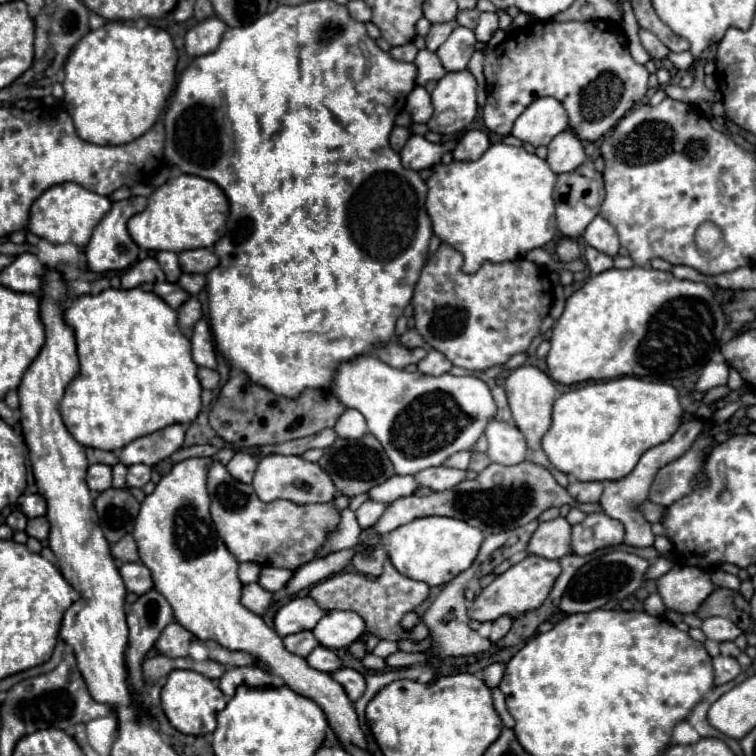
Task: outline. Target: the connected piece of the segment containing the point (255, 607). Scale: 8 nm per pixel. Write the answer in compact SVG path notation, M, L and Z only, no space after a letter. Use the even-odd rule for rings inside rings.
M250 583L250 585L244 585L242 605L256 615L264 615L274 605L274 595L262 589L258 583Z

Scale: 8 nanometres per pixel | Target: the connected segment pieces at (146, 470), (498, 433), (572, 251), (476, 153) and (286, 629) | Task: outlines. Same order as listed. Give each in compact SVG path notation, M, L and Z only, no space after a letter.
M130 465L128 467L128 477L126 477L126 487L144 487L150 481L152 467L148 465Z
M492 419L492 421L488 421L484 435L488 439L486 453L492 459L492 463L516 465L516 463L528 459L528 455L530 455L530 451L526 447L526 437L524 437L524 433L520 433L520 429L516 429L514 423Z
M562 237L558 243L556 243L556 253L560 257L560 261L572 261L572 259L578 259L580 257L580 249L578 249L578 243L568 239L568 237Z
M470 129L464 133L464 137L458 141L452 153L454 153L454 159L458 161L476 161L486 153L488 147L490 147L488 135L480 129Z
M296 597L278 609L274 617L274 629L280 637L300 633L304 629L314 629L324 613L328 611L320 609L312 597Z

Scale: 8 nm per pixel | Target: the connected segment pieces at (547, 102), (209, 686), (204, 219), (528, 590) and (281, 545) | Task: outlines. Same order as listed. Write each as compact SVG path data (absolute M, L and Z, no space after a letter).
M554 97L536 99L514 123L512 135L534 147L548 145L558 133L568 129L564 107Z
M172 671L162 687L162 707L172 727L176 727L180 733L206 735L216 729L216 713L226 707L226 697L218 689L216 681L196 671Z
M194 175L170 177L150 197L142 213L136 213L128 221L128 233L138 247L148 251L172 251L212 247L226 233L228 199L222 189Z
M528 555L524 561L512 565L508 571L498 575L488 587L482 589L482 593L474 599L472 607L468 609L468 617L474 621L480 621L480 623L486 623L486 621L492 623L500 617L516 619L524 613L532 611L532 609L538 609L546 601L548 593L552 591L558 575L560 575L560 563L558 561Z
M212 461L208 467L208 495L212 499L210 503L210 515L216 525L216 531L220 539L226 543L228 551L238 559L238 561L252 561L258 565L272 565L272 567L288 567L288 569L298 569L300 565L312 561L316 557L316 549L324 543L324 535L332 529L336 529L340 513L332 503L324 505L294 505L290 501L272 501L272 503L262 503L258 495L254 493L252 485L244 485L236 481L228 469L220 461Z

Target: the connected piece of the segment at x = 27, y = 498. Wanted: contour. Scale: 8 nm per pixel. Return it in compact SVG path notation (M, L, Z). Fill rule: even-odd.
M22 495L18 505L20 505L20 511L22 511L28 519L46 515L46 509L48 509L42 495Z

